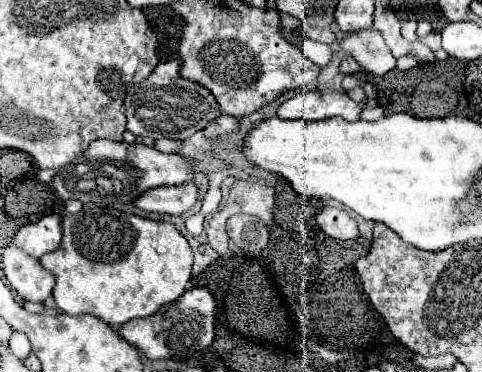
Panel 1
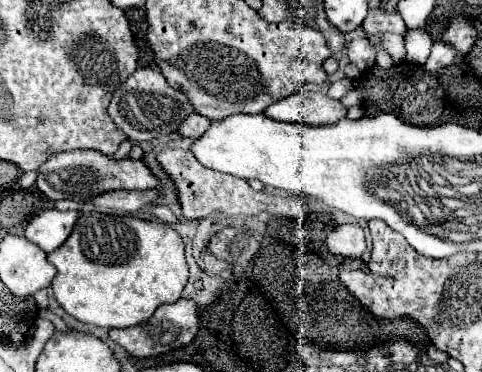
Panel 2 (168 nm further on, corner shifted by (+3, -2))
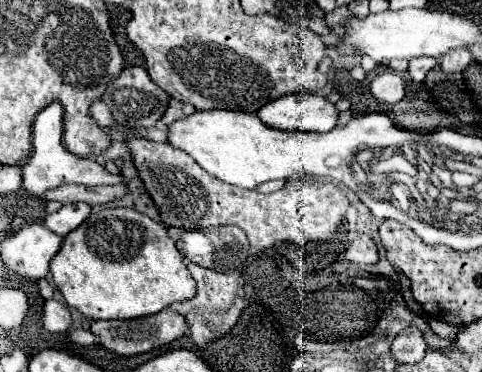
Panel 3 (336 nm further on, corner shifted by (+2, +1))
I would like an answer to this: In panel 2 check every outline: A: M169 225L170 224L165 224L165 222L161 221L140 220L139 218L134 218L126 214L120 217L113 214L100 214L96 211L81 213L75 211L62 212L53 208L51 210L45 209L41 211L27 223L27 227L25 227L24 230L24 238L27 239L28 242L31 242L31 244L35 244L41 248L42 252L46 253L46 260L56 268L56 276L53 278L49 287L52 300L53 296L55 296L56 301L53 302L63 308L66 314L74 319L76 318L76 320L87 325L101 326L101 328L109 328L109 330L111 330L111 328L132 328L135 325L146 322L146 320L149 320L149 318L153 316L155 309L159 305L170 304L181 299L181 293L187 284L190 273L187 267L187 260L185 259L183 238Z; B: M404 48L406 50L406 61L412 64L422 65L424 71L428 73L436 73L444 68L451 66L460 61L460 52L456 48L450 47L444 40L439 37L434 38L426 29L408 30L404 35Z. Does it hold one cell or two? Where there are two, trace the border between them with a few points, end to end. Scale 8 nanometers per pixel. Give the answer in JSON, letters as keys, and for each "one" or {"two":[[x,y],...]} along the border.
{"A":{"two":[[80,213],[73,224],[70,234],[54,250],[46,254]]},"B":{"two":[[435,38],[432,41],[429,55],[424,65]]}}

